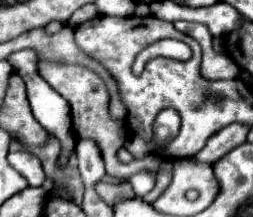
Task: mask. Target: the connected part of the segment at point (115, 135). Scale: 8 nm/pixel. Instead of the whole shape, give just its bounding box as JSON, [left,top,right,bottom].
[38,61,162,181]

